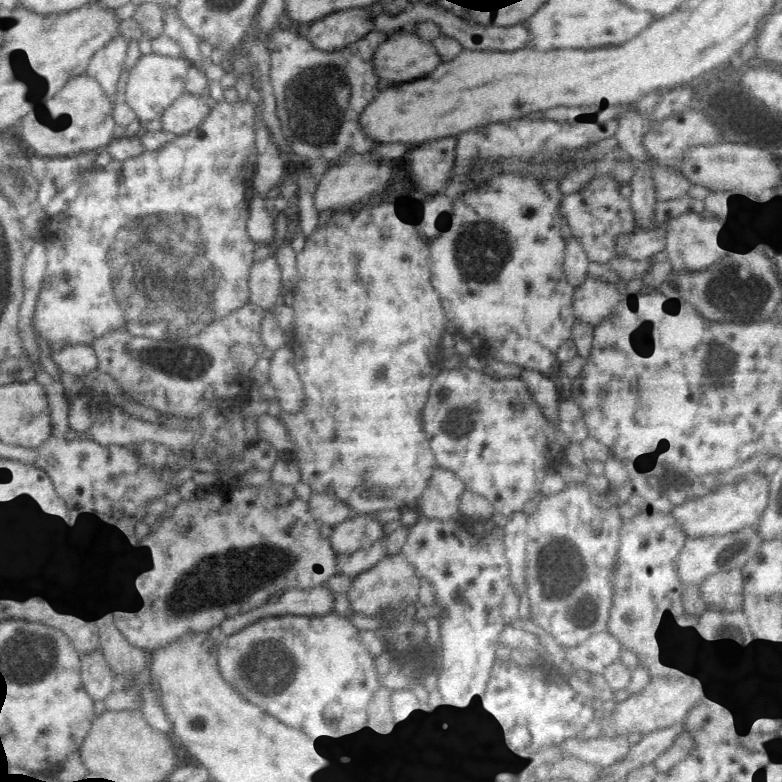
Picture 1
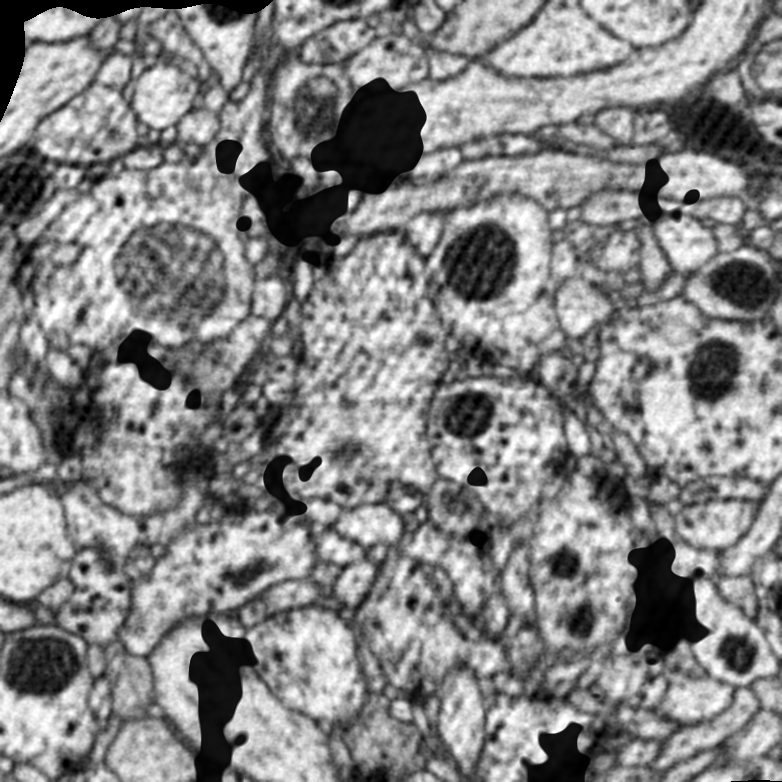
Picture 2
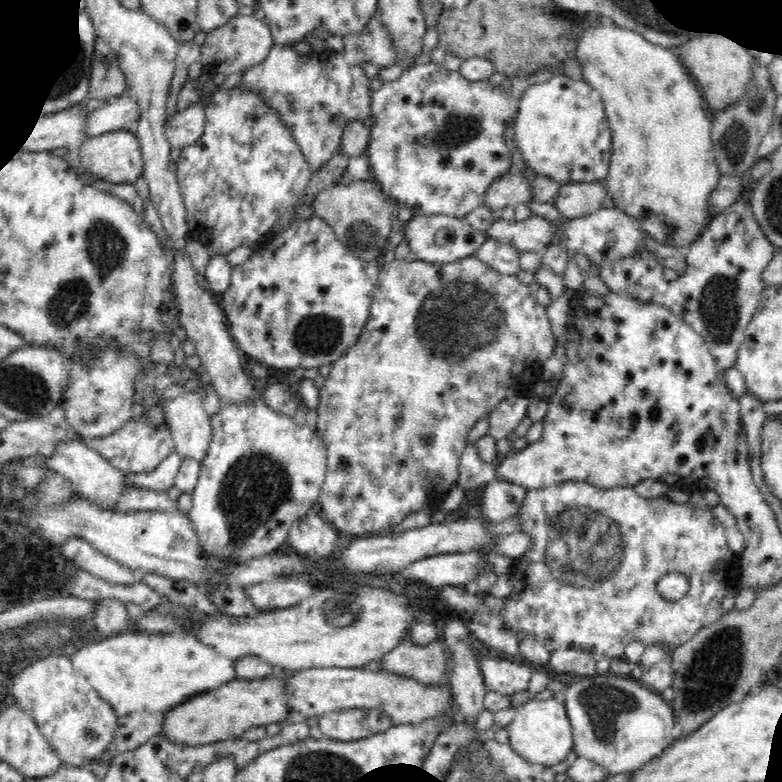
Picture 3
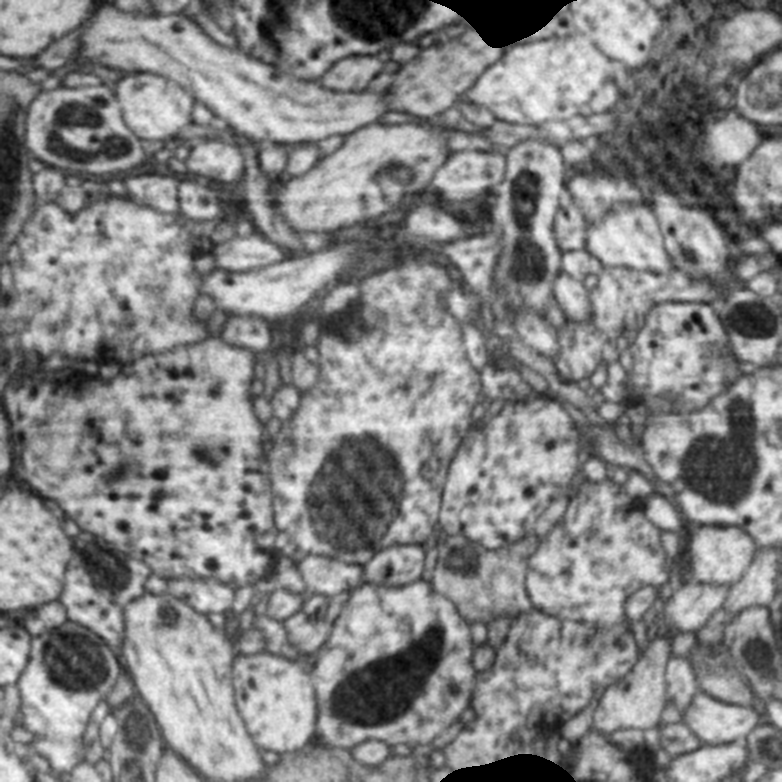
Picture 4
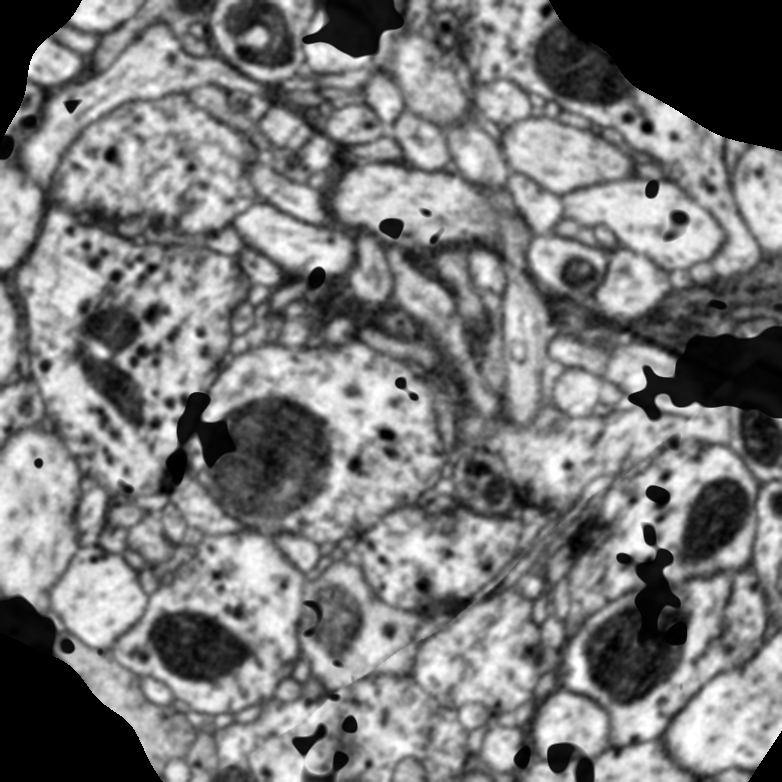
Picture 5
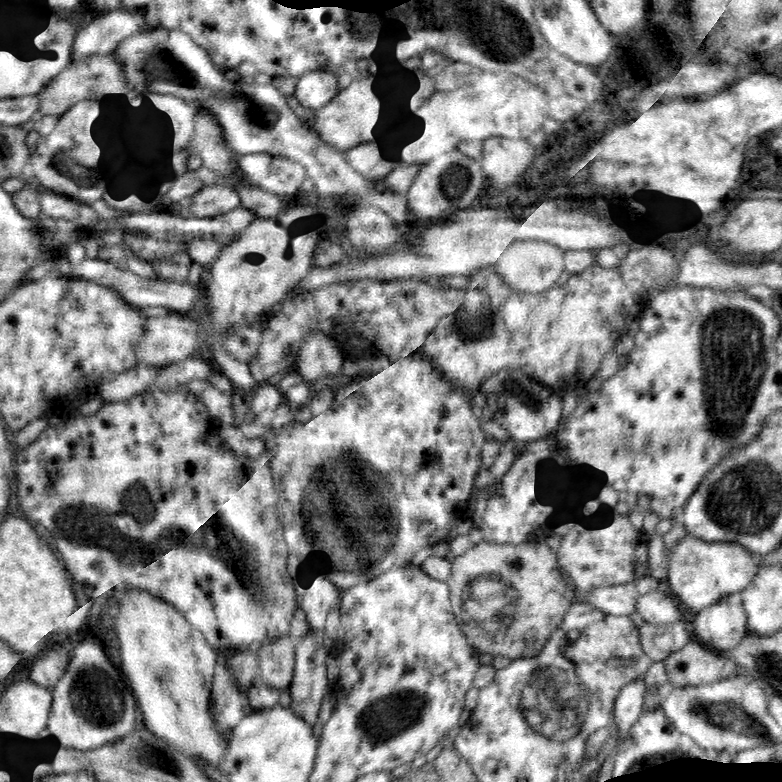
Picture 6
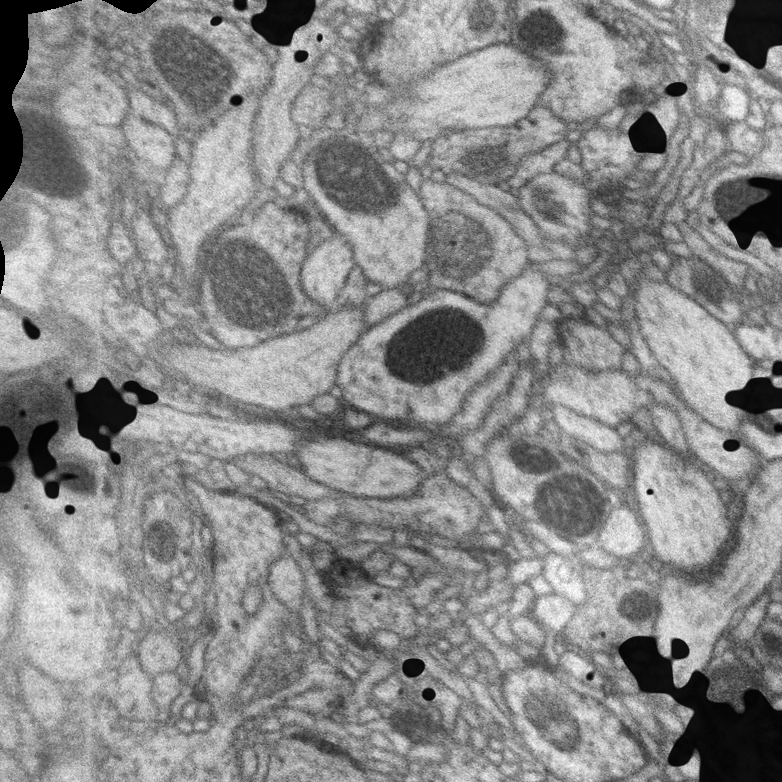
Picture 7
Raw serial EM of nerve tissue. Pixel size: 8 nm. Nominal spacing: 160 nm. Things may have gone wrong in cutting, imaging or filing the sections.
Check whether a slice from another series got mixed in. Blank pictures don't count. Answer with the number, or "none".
7

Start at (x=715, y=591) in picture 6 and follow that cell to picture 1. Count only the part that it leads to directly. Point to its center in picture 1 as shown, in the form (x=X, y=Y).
(x=736, y=507)

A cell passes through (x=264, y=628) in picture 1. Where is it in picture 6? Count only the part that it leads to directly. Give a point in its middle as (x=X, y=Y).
(x=272, y=756)

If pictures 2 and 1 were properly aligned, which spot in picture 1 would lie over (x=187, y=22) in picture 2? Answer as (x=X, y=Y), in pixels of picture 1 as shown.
(x=182, y=21)

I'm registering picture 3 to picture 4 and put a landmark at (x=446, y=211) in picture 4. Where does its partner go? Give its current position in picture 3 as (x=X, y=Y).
(x=311, y=551)

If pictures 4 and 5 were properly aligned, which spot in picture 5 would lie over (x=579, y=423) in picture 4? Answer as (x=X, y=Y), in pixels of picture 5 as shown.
(x=523, y=540)

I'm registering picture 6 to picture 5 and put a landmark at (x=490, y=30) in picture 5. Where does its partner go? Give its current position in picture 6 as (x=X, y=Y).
(x=276, y=29)

